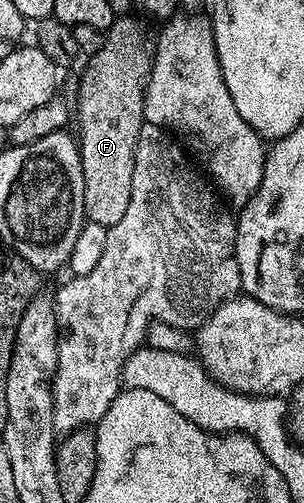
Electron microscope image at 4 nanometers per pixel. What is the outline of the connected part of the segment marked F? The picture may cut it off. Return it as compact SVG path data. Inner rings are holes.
M117 16L109 30L104 31L103 48L88 55L85 71L81 74L81 83L77 86L77 106L75 102L75 126L81 147L83 164L83 204L85 218L105 227L119 224L131 204L131 176L135 172L135 144L145 121L145 85L149 83L153 67L155 38L145 31L140 17Z

